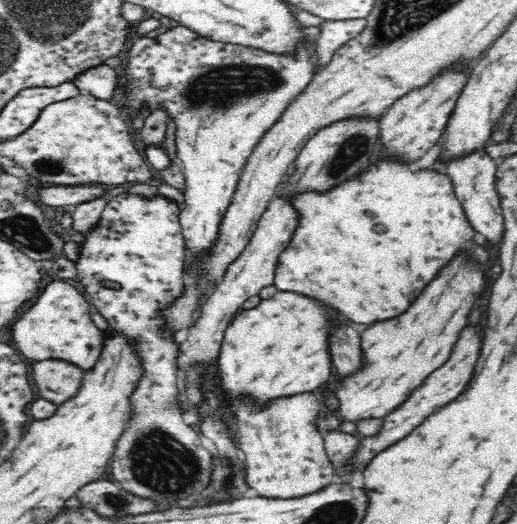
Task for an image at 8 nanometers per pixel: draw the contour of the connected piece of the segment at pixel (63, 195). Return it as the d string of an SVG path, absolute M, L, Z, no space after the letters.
M53 186L53 188L37 188L37 200L47 206L69 206L83 204L99 198L105 188L85 188L85 186Z

